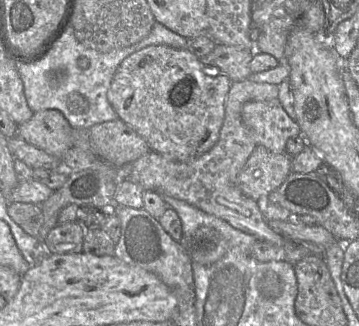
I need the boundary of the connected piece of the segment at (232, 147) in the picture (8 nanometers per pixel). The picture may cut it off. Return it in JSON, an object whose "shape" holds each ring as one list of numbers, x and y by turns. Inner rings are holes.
{"shape":[[251,80,232,81,225,102,225,117,220,130,217,143,205,154,190,162,177,162,170,160,157,152,149,151,136,161,132,162,129,167,122,171,122,178,128,178,140,185,143,190,158,192,161,195,173,197,182,200,208,214,214,215,228,222,235,229,255,236,258,240,267,241,280,246,285,251,285,261,296,265,301,260,307,258,313,253,306,247,289,240,277,232,273,231,267,224,261,208,256,200,246,196,237,184,238,175,245,165,246,161,258,146,242,120,242,107,248,101,269,101,278,98,279,86,277,84,262,82,257,83]]}

